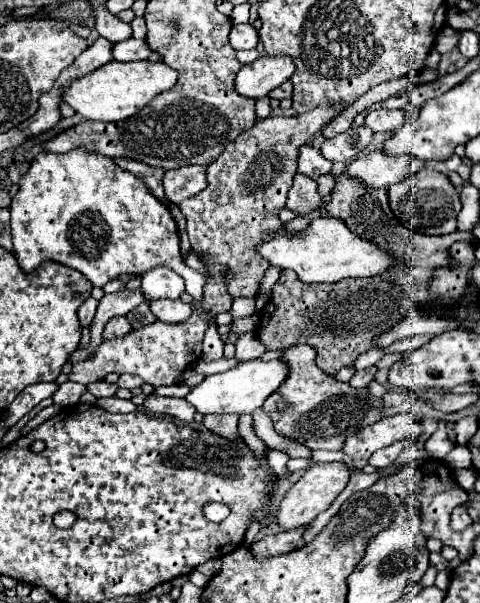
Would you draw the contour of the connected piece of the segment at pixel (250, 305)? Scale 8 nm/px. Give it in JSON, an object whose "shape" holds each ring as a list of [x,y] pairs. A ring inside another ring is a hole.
{"shape":[[[239,297],[234,298],[232,306],[230,309],[230,314],[233,316],[233,319],[239,319],[242,317],[249,317],[257,313],[255,307],[255,298],[254,297]]]}

